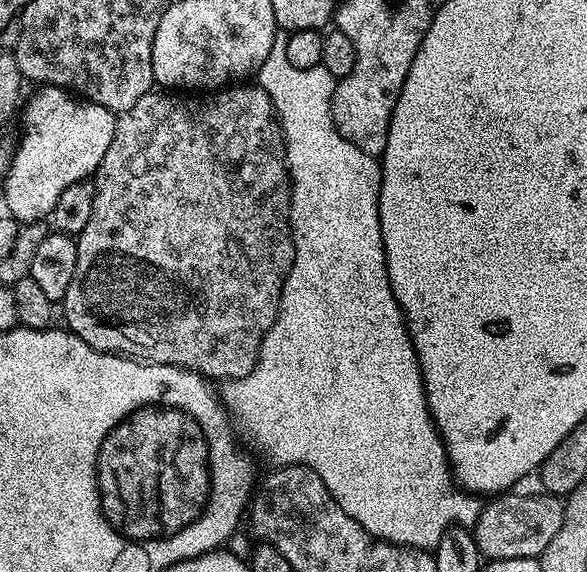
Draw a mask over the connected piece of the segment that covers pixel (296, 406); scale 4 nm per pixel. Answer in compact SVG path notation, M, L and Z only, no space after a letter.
M277 32L271 43L271 55L263 59L263 67L256 73L256 84L267 91L281 123L281 132L285 139L285 163L289 167L289 226L293 232L293 266L285 280L281 292L281 308L277 310L275 323L267 331L261 341L261 354L253 370L238 381L226 381L220 386L219 397L223 402L234 426L249 436L249 441L274 466L306 465L319 479L323 479L323 487L331 491L335 503L359 523L372 537L381 541L389 541L393 545L406 545L412 549L433 551L443 533L453 525L472 527L477 520L469 517L469 499L472 493L458 487L453 479L453 470L449 468L449 456L445 453L445 445L437 433L437 424L429 413L429 404L425 394L425 384L421 378L421 368L417 362L417 352L413 340L409 338L409 329L405 325L405 317L401 313L399 303L391 291L391 283L387 275L383 235L379 223L379 191L381 190L380 160L364 153L355 143L347 143L333 122L333 90L335 79L331 71L322 65L315 67L295 67L285 54L284 32Z

